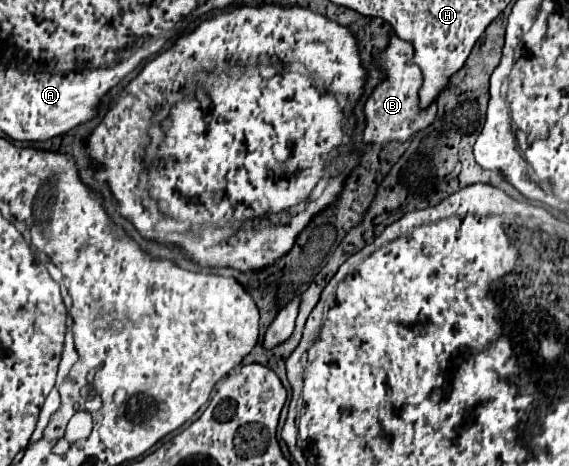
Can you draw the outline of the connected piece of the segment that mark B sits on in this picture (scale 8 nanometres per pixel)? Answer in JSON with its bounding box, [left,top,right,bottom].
[364,34,436,142]

